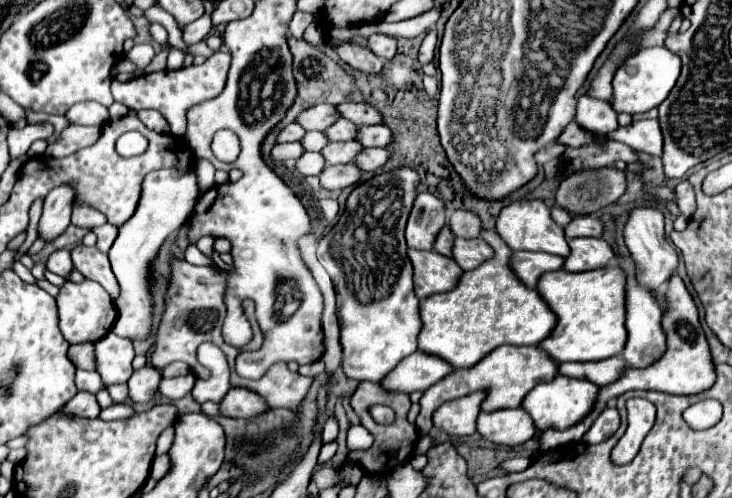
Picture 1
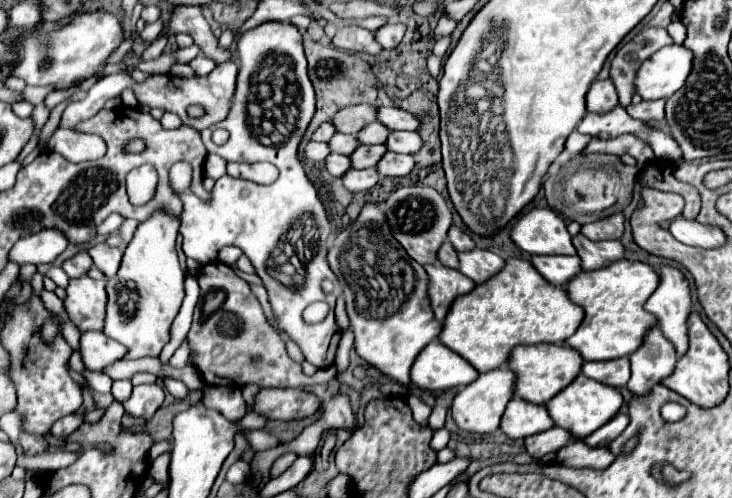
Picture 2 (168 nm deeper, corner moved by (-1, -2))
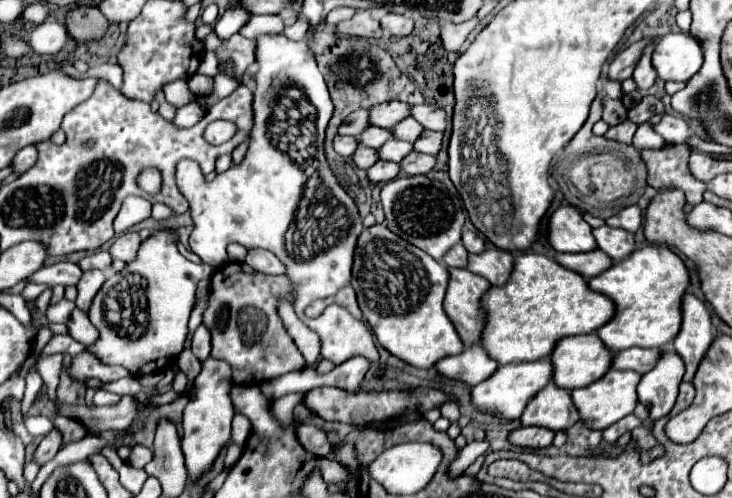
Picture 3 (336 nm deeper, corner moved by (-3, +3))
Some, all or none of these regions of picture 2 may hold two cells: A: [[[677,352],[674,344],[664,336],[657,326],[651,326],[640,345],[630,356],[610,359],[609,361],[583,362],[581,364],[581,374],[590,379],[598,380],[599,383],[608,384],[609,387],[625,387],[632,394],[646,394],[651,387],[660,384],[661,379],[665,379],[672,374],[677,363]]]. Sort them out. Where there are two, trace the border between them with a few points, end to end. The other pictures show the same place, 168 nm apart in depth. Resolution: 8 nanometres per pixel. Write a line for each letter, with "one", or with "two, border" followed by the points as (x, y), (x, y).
A: two, border (627, 356), (626, 358), (630, 365), (630, 376), (627, 385)

